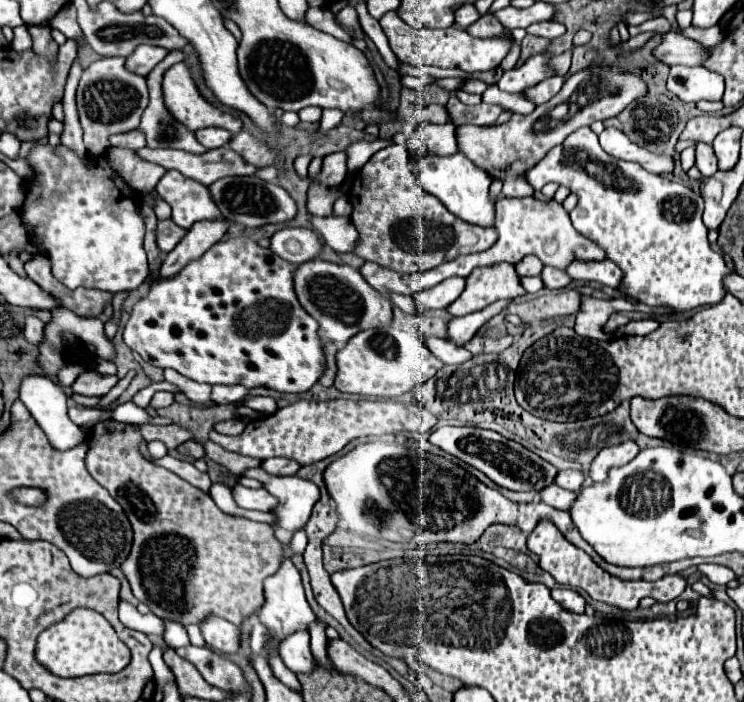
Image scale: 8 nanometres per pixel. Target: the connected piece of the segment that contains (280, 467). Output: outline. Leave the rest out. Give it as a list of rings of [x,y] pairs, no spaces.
[[[267,458],[267,460],[263,460],[261,468],[275,476],[291,476],[291,474],[297,474],[301,464],[291,458]]]

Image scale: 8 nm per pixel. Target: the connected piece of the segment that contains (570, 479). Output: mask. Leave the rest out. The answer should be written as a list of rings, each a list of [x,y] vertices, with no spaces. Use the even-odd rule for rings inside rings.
[[[561,470],[555,478],[555,484],[559,484],[565,490],[573,490],[577,492],[583,486],[585,480],[585,472],[583,470]]]

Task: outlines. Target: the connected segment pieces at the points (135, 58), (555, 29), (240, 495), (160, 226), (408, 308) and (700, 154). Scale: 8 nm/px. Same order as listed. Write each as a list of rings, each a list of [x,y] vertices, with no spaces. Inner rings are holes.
[[[137,46],[133,56],[127,58],[127,68],[141,76],[147,76],[165,56],[169,50],[157,46]]]
[[[551,20],[551,22],[531,24],[527,28],[527,32],[533,34],[533,36],[541,36],[541,38],[547,38],[547,40],[555,40],[555,38],[559,38],[559,36],[565,34],[565,26],[559,24],[559,22],[555,22],[555,20]]]
[[[237,484],[233,488],[233,498],[241,508],[249,508],[249,510],[261,510],[261,512],[271,512],[277,508],[277,498],[271,496],[265,488],[259,490],[251,490],[245,488],[241,484]]]
[[[159,220],[159,222],[157,222],[155,238],[157,238],[157,246],[161,248],[163,254],[171,252],[185,234],[187,234],[187,230],[179,228],[173,220]]]
[[[389,294],[389,298],[391,298],[391,302],[393,302],[395,306],[399,306],[401,310],[405,310],[405,312],[415,312],[415,304],[413,304],[413,298],[411,298],[411,296]]]
[[[697,144],[697,168],[703,176],[713,176],[717,172],[717,158],[709,144]]]

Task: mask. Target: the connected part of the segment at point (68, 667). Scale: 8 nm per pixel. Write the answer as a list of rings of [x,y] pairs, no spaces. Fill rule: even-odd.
[[[77,608],[71,614],[67,614],[61,622],[53,624],[51,628],[39,634],[35,658],[43,668],[47,668],[51,674],[59,678],[77,678],[99,672],[121,672],[129,664],[131,652],[127,644],[117,638],[113,626],[99,612]]]

